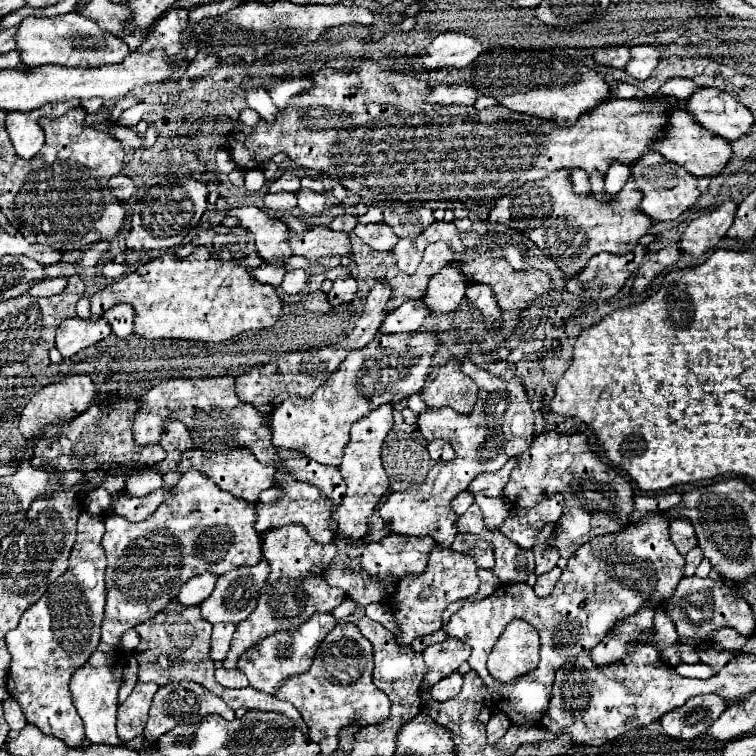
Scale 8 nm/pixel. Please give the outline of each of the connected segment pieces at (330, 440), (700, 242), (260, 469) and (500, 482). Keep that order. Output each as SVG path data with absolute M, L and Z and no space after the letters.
M380 332L366 348L350 350L340 368L316 388L314 396L292 396L272 412L272 444L300 450L320 464L340 466L352 424L382 404L396 404L420 392L426 384L432 356L440 346L438 332Z
M734 198L726 200L724 204L720 204L714 210L702 212L684 230L684 234L680 238L680 250L688 252L692 256L700 256L700 254L712 250L718 244L718 240L726 236L728 228L734 222L734 214L736 214Z
M192 448L192 450L186 450L182 460L180 460L180 466L174 470L174 472L166 472L162 478L164 478L164 488L172 488L180 474L186 472L186 466L192 468L192 470L200 470L204 472L206 476L210 476L220 490L224 492L230 492L232 496L236 498L242 498L246 502L258 502L258 496L262 490L274 486L274 468L272 466L264 466L256 460L256 456L252 456L252 452L248 452L248 448L236 448L228 454L220 454L220 452L210 452L210 450L202 450L202 448Z
M518 458L508 460L494 474L480 474L478 478L472 480L472 484L468 486L468 492L482 494L482 496L488 496L488 498L502 498L504 496L504 486L508 484L508 478L510 478L510 472L512 472L514 464L518 464Z

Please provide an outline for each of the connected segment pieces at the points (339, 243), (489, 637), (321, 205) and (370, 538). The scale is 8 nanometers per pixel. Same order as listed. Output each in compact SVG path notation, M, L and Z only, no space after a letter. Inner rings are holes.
M322 224L308 226L308 230L300 234L294 234L292 230L286 232L288 232L288 246L292 254L300 254L310 260L328 254L340 254L340 256L350 254L350 234L346 232L336 232Z
M646 514L642 520L634 522L624 532L606 534L602 538L594 538L588 544L580 546L576 554L568 558L568 566L564 568L562 578L558 580L554 592L548 598L538 598L528 584L502 584L492 596L484 600L464 602L464 606L456 614L452 614L446 632L448 636L460 638L472 648L472 654L468 660L470 668L476 670L478 676L484 680L484 684L492 692L492 700L498 710L508 714L514 724L540 724L540 716L544 716L544 712L548 710L550 688L552 688L556 670L562 668L566 662L576 660L580 652L592 652L592 648L620 620L636 614L642 604L654 602L656 606L664 606L668 602L668 596L672 596L672 592L676 590L676 584L680 582L680 578L684 578L684 556L676 550L676 546L670 540L668 516L666 514ZM512 618L522 618L540 632L540 662L534 670L516 678L514 682L500 684L488 674L486 658L494 642L500 638L500 632L504 632L504 628L510 624Z
M298 190L298 208L308 216L318 216L324 212L326 202L324 196L312 190Z
M376 512L370 516L370 532L368 536L364 536L364 542L376 542L376 540L382 540L384 538L384 524L382 524L382 518L376 516Z

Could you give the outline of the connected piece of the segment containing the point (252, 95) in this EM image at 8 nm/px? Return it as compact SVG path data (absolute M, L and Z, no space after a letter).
M260 86L246 88L244 90L244 100L246 100L246 106L248 108L256 110L268 122L272 122L276 118L276 106L274 106L272 98L268 96L268 92L264 88L260 88Z

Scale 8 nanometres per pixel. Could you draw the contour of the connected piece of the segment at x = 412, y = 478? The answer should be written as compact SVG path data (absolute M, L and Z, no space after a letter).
M396 424L382 446L382 464L390 478L390 490L406 490L420 484L435 461L428 456L428 442L416 426Z

